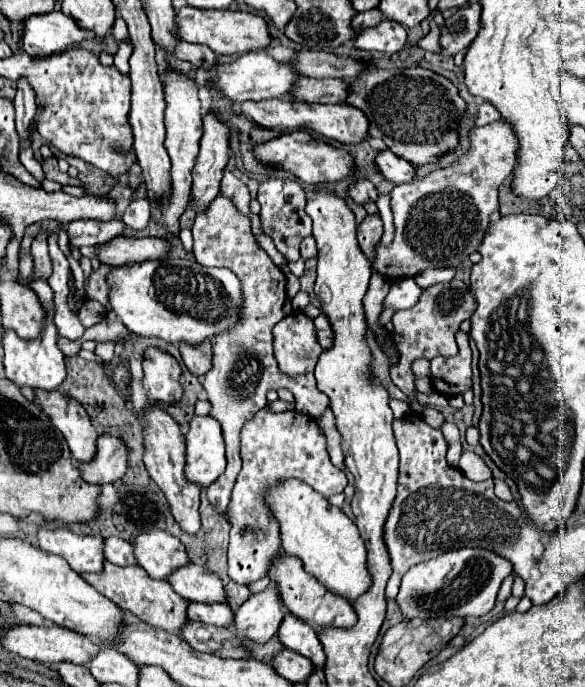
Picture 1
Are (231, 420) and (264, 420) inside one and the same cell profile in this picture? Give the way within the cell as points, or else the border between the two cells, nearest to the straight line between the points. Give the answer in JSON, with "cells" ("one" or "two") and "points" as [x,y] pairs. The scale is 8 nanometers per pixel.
{"cells":"two","points":[[230,500],[235,481],[242,469],[240,454],[241,431],[244,424],[251,420],[257,411],[267,407]]}

